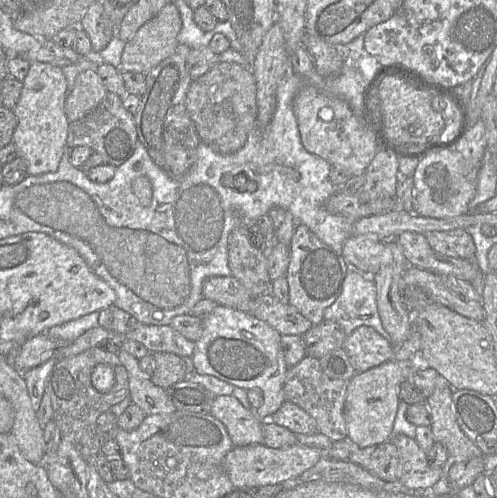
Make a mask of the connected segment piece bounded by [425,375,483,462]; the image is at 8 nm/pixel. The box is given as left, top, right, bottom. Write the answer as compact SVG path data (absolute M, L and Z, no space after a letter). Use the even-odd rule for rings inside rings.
M439 375L434 391L425 400L431 414L430 428L434 440L446 448L453 462L481 456L480 449L465 435L456 421L452 392L448 381Z

